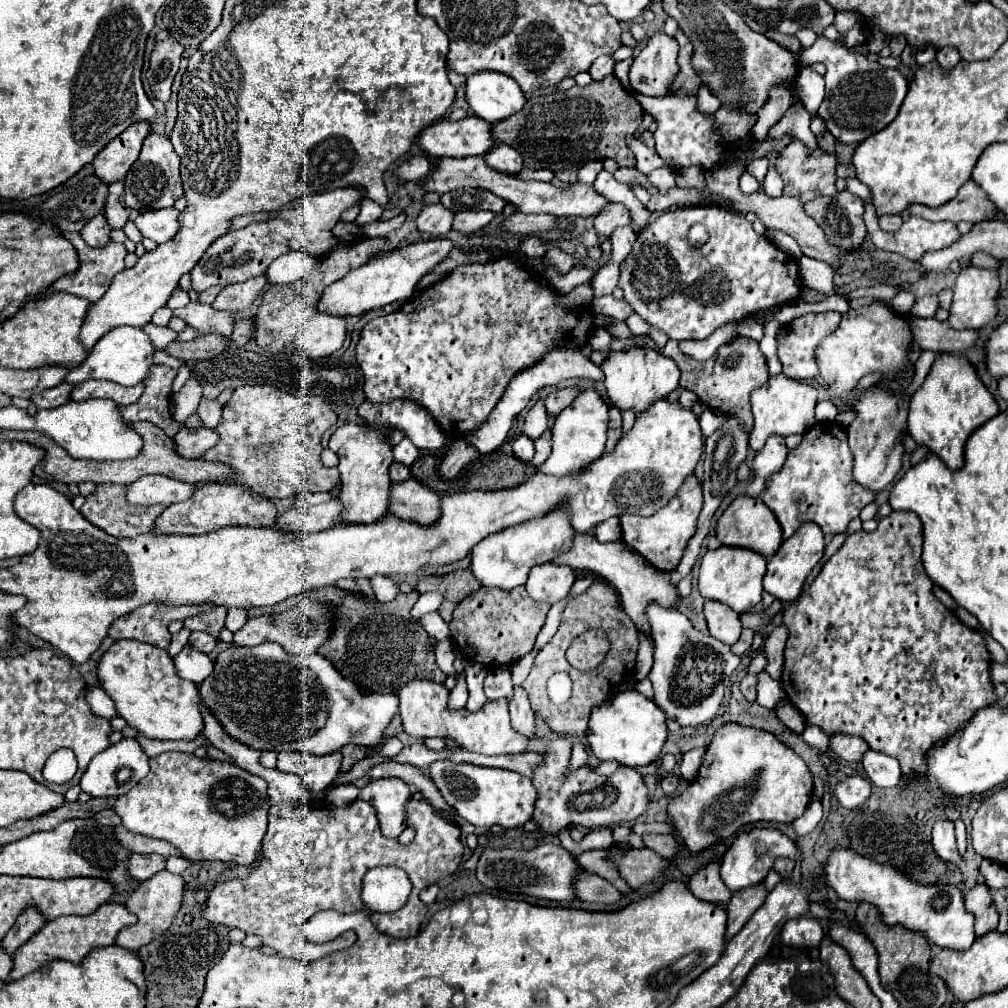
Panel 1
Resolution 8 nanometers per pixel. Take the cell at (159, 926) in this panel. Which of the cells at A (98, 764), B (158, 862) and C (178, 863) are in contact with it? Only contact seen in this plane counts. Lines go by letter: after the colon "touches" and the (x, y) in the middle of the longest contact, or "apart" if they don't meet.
A: apart
B: touches (152, 876)
C: touches (171, 872)

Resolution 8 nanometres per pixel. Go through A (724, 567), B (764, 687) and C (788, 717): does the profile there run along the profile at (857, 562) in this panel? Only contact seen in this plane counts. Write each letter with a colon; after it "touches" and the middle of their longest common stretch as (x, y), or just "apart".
A: apart
B: touches (781, 687)
C: touches (799, 710)

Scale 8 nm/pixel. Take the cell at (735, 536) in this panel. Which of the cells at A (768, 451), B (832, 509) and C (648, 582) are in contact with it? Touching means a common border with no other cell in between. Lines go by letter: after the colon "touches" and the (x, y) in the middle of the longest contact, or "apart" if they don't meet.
A: touches (752, 496)
B: touches (774, 516)
C: apart

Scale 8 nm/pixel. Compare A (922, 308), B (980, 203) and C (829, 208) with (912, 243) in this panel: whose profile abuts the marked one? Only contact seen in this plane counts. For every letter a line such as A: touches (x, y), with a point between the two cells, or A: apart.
A: apart
B: touches (928, 219)
C: touches (863, 209)

